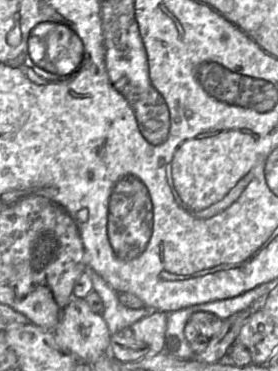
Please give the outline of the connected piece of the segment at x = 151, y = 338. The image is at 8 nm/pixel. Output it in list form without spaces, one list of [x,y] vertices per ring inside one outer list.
[[[156,310],[151,315],[138,320],[130,327],[123,328],[121,331],[124,335],[145,342],[151,353],[165,352],[167,315],[168,313]]]

